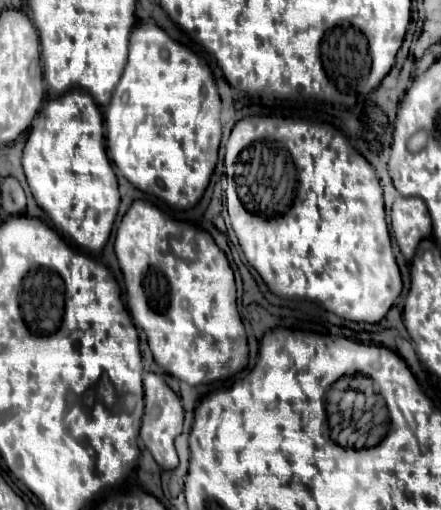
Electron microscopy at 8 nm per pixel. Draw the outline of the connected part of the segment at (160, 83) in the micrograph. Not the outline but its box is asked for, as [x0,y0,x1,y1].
[104,24,223,208]

